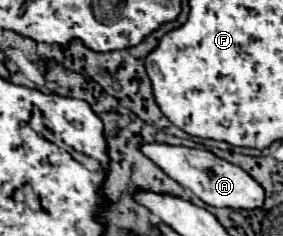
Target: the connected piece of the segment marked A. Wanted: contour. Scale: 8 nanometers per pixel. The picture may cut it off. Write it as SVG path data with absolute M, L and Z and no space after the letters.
M142 145L144 155L148 155L166 175L170 175L174 181L178 181L184 189L190 189L194 195L198 195L206 205L212 207L230 207L230 209L258 209L264 205L264 189L262 185L252 179L244 169L238 165L224 161L216 157L208 149L188 149L188 147L174 147L174 145Z

